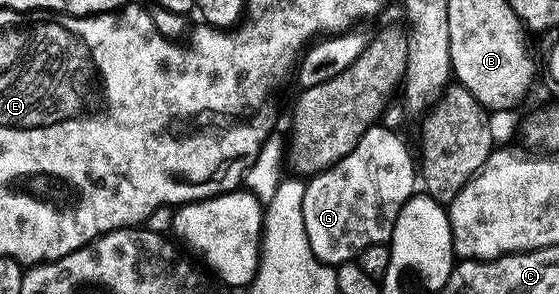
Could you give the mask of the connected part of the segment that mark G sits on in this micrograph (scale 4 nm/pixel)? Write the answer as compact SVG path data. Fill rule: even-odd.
M373 126L358 138L354 150L325 172L315 173L306 183L306 198L302 198L302 214L306 222L306 238L310 238L310 250L324 264L333 266L355 261L366 246L388 244L392 238L394 222L402 206L418 188L418 164L408 153L399 131L387 126Z

